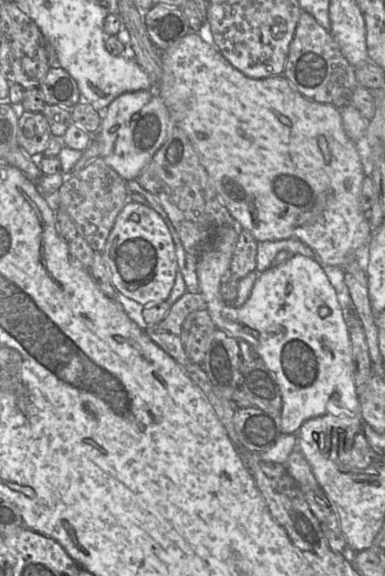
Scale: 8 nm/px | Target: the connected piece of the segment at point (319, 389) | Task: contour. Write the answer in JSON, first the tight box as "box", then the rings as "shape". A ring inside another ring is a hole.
{"box":[196,223,360,434],"shape":[[[238,223],[220,227],[199,253],[196,261],[199,292],[206,302],[206,309],[216,328],[236,339],[249,342],[255,347],[265,366],[274,372],[282,396],[281,432],[296,434],[306,420],[326,414],[327,402],[334,393],[339,395],[336,401],[339,407],[360,415],[360,403],[352,376],[348,315],[341,307],[335,288],[315,259],[295,254],[284,263],[258,273],[250,297],[241,307],[235,307],[223,300],[220,286],[229,274],[240,229],[243,228]],[[322,306],[326,306],[330,311],[324,318],[319,315],[319,308]]]}

